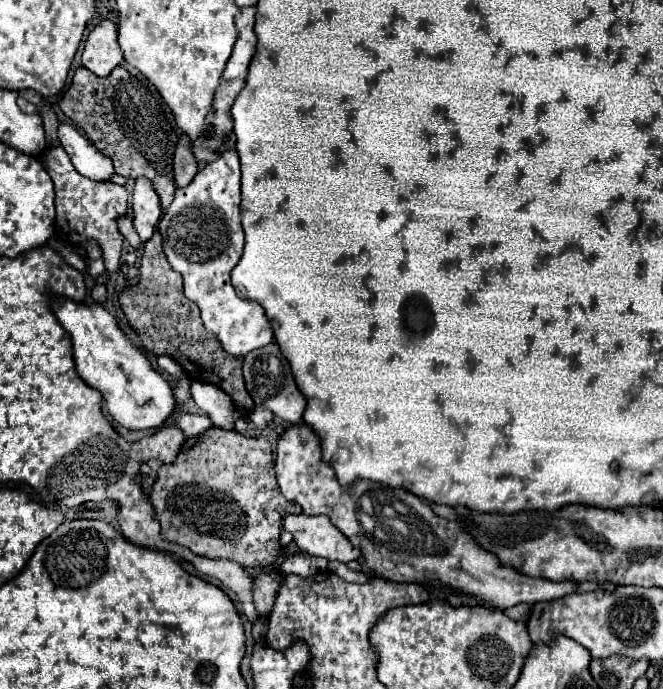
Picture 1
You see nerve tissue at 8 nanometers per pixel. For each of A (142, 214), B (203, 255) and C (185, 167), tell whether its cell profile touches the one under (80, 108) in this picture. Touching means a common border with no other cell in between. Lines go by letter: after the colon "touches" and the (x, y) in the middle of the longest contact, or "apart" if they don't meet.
A: touches (154, 190)
B: touches (171, 202)
C: touches (172, 161)

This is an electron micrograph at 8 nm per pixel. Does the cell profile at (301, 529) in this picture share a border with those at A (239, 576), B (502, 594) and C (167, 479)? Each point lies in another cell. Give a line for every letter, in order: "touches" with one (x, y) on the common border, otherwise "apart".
A: apart
B: touches (337, 529)
C: touches (286, 515)

